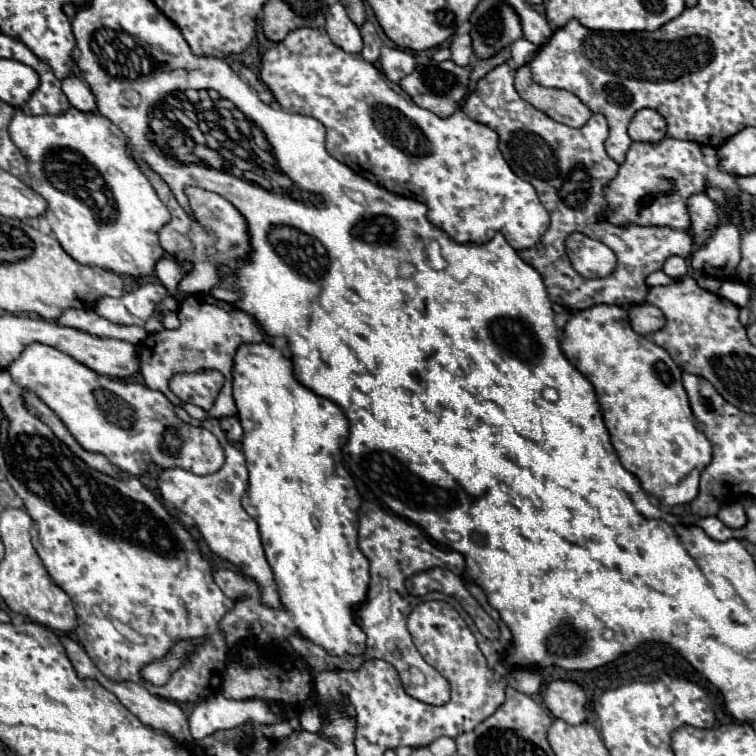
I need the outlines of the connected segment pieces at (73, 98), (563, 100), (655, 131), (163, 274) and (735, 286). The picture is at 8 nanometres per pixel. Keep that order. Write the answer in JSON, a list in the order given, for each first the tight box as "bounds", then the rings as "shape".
[{"bounds":[63,75,97,111],"shape":[[[69,75],[65,81],[63,81],[63,93],[67,95],[69,103],[75,107],[75,109],[81,109],[81,111],[97,111],[97,101],[95,101],[95,95],[93,91],[89,89],[87,81],[77,77],[77,75]]]},{"bounds":[515,67,591,127],"shape":[[[519,67],[515,77],[515,89],[535,109],[541,109],[547,117],[565,123],[569,127],[581,127],[591,117],[591,111],[569,91],[547,89],[531,79],[529,67]]]},{"bounds":[629,109,667,143],"shape":[[[641,109],[629,125],[629,137],[639,143],[661,143],[667,133],[667,121],[655,109]]]},{"bounds":[155,257,183,301],"shape":[[[161,257],[161,259],[155,263],[155,275],[157,275],[157,279],[173,293],[173,297],[175,297],[177,301],[183,299],[183,295],[175,295],[175,287],[177,287],[177,283],[179,283],[179,279],[181,279],[181,269],[179,269],[177,263],[173,263],[171,259]]]},{"bounds":[719,281,751,307],"shape":[[[723,281],[719,295],[727,301],[733,301],[737,307],[747,307],[749,297],[751,297],[751,289],[741,281]]]}]

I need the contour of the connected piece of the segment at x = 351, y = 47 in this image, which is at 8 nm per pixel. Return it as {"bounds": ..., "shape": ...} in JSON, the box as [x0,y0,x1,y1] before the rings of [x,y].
{"bounds":[327,3,363,53],"shape":[[[333,3],[327,11],[327,33],[335,45],[341,45],[347,53],[361,53],[363,39],[359,27],[347,17],[345,7],[341,3]]]}

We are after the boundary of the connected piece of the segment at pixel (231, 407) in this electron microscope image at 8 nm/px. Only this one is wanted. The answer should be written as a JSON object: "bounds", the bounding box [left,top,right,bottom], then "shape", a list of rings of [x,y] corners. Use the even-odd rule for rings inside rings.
{"bounds":[137,295,265,421],"shape":[[[189,295],[181,301],[181,307],[177,311],[181,327],[179,329],[163,329],[159,333],[149,333],[147,339],[143,339],[137,345],[137,355],[139,355],[139,365],[141,365],[141,375],[145,379],[145,385],[151,389],[157,389],[167,395],[167,399],[175,406],[182,406],[192,417],[201,421],[209,417],[235,417],[237,407],[231,395],[231,361],[233,353],[241,343],[259,343],[263,341],[265,333],[257,325],[257,321],[245,313],[239,311],[233,305],[227,305],[223,301],[215,301],[213,297],[205,295]],[[215,369],[223,373],[225,383],[215,399],[213,409],[204,411],[191,404],[183,403],[179,397],[169,389],[169,381],[175,373],[197,373],[197,371],[207,371]]]}

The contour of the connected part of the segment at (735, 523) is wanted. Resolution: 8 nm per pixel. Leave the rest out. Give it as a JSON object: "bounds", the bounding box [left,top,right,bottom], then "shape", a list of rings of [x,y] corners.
{"bounds":[717,501,745,529],"shape":[[[739,501],[727,503],[721,507],[721,513],[717,513],[717,517],[731,529],[737,529],[741,525],[745,525],[745,509]]]}

